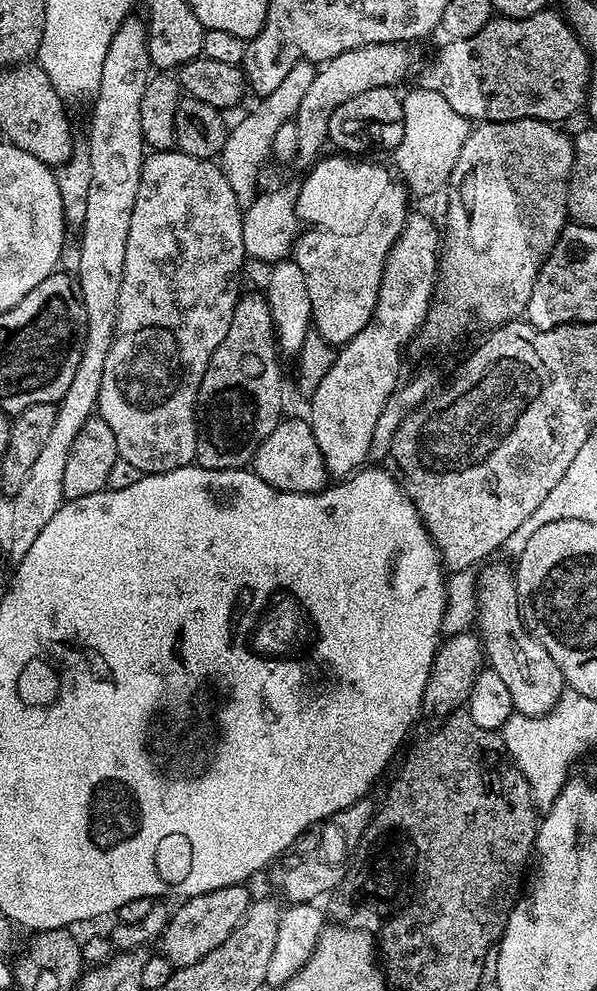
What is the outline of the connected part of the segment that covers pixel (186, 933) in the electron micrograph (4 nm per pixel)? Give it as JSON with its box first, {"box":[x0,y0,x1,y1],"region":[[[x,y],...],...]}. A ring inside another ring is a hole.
{"box":[162,884,250,968],"region":[[[231,884],[206,894],[187,897],[164,928],[162,955],[176,968],[185,968],[206,958],[210,950],[218,950],[218,946],[222,946],[222,942],[226,942],[226,938],[230,938],[233,930],[244,921],[250,903],[246,889],[244,884]]]}

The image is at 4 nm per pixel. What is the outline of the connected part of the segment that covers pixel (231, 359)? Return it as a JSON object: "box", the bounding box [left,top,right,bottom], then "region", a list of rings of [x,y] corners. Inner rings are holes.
{"box":[195,295,285,470],"region":[[[241,295],[234,306],[234,318],[230,318],[230,330],[226,330],[222,346],[214,350],[198,390],[195,463],[199,467],[230,470],[251,465],[260,443],[285,415],[279,359],[276,327],[267,299],[263,295]]]}

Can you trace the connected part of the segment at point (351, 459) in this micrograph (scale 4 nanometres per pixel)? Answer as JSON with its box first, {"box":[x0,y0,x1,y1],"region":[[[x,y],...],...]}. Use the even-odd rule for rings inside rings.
{"box":[310,211,441,478],"region":[[[413,211],[409,214],[404,223],[402,234],[398,234],[398,238],[386,258],[382,282],[378,286],[378,302],[372,320],[335,353],[330,370],[326,370],[322,382],[318,382],[318,386],[310,393],[310,400],[312,400],[310,423],[314,442],[318,442],[318,450],[324,456],[324,468],[328,471],[329,477],[347,478],[368,460],[374,426],[378,426],[378,418],[382,414],[390,394],[396,391],[402,380],[400,359],[404,356],[404,347],[413,343],[424,325],[425,317],[428,316],[428,308],[432,305],[436,290],[436,278],[440,271],[441,251],[441,229],[439,232],[432,225],[431,218],[423,216],[420,212]]]}

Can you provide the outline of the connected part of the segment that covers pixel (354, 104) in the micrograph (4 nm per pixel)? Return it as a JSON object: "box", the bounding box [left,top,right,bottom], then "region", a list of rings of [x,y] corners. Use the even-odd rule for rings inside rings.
{"box":[328,87,404,154],"region":[[[395,87],[365,90],[355,95],[328,119],[328,144],[344,154],[364,154],[367,148],[377,144],[380,148],[394,150],[402,142],[404,129],[404,102],[401,93]],[[397,92],[397,93],[396,93]]]}

